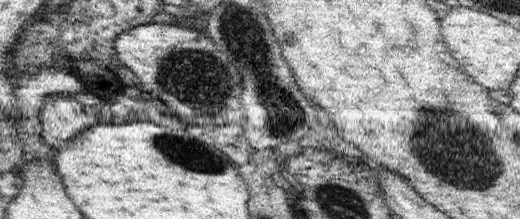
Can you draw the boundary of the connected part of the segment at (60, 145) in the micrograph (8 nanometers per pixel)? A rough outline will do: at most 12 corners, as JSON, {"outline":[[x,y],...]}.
{"outline":[[62,98],[42,106],[39,137],[53,153],[91,126]]}

